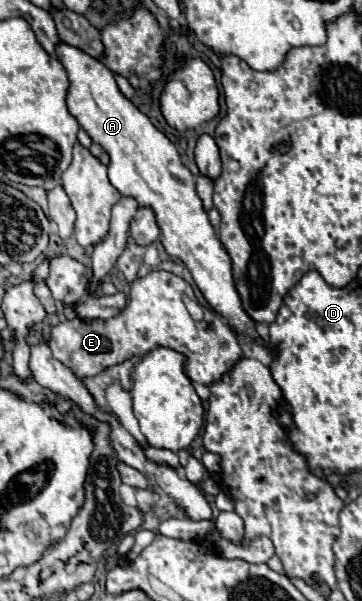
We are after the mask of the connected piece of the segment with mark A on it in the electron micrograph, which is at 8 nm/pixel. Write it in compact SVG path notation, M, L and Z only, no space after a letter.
M63 42L57 46L57 56L65 66L71 82L67 96L69 112L91 136L91 140L109 154L111 184L123 196L135 198L141 208L151 208L155 212L165 252L183 260L213 310L219 316L227 318L229 326L237 328L239 332L247 332L259 344L265 344L255 332L255 322L241 308L241 300L231 276L231 258L217 240L215 228L211 226L207 212L203 210L201 200L195 192L193 174L183 166L177 148L119 90L115 74L103 62Z

